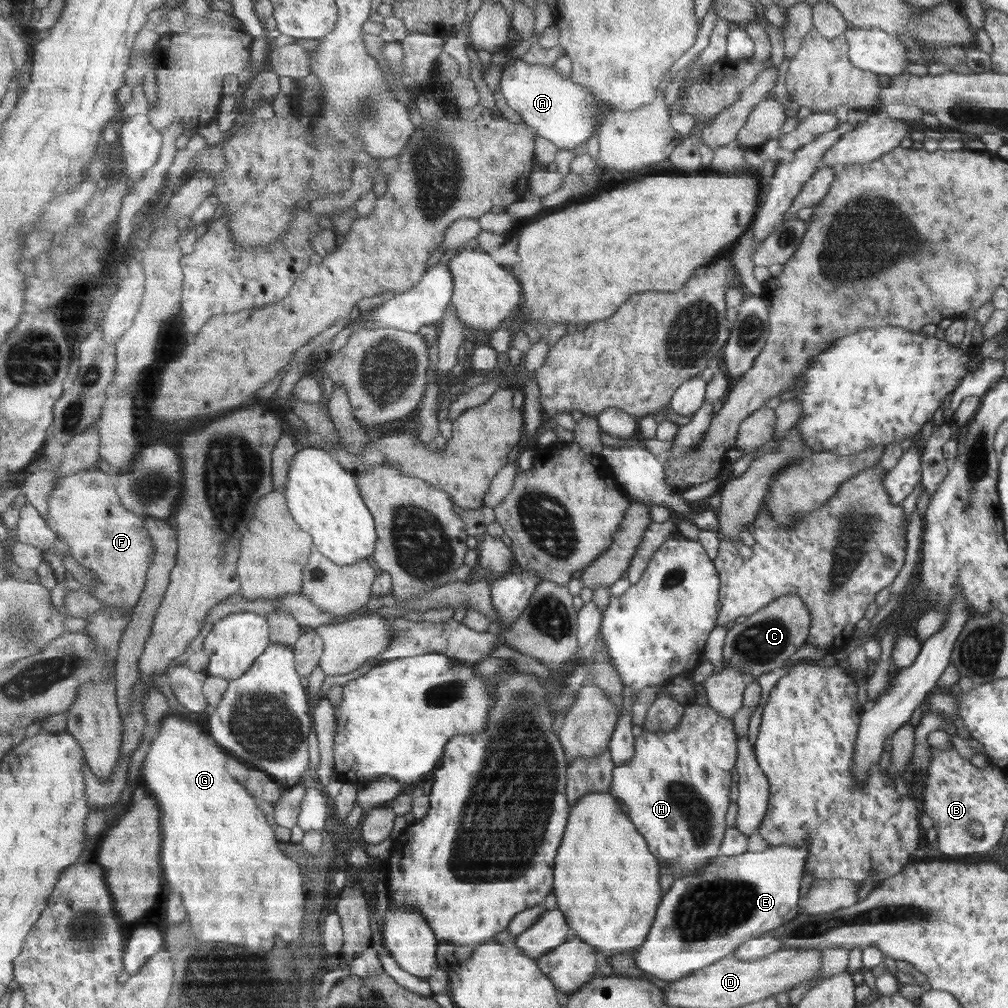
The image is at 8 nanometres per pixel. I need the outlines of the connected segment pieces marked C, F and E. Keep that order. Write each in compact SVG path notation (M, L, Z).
M786 594L760 608L749 617L736 621L725 631L722 646L723 666L731 666L742 673L746 681L779 668L806 639L810 623L806 606L794 594Z
M96 467L75 473L73 476L59 478L52 496L49 497L47 511L49 511L47 524L50 524L51 530L61 536L61 542L65 542L71 548L77 562L93 572L100 582L98 586L89 589L89 592L93 593L106 608L86 618L90 620L88 635L94 638L94 649L98 653L109 655L115 663L133 608L141 598L146 587L149 567L155 560L156 548L150 529L146 527L143 518L123 506L121 497L117 493L115 475L103 472Z
M806 844L802 846L766 846L762 852L748 852L737 856L717 855L705 866L686 872L674 880L662 898L655 923L649 937L636 952L633 963L648 977L665 982L693 975L697 970L718 963L720 959L733 954L747 940L758 938L797 916L799 880L807 854Z

